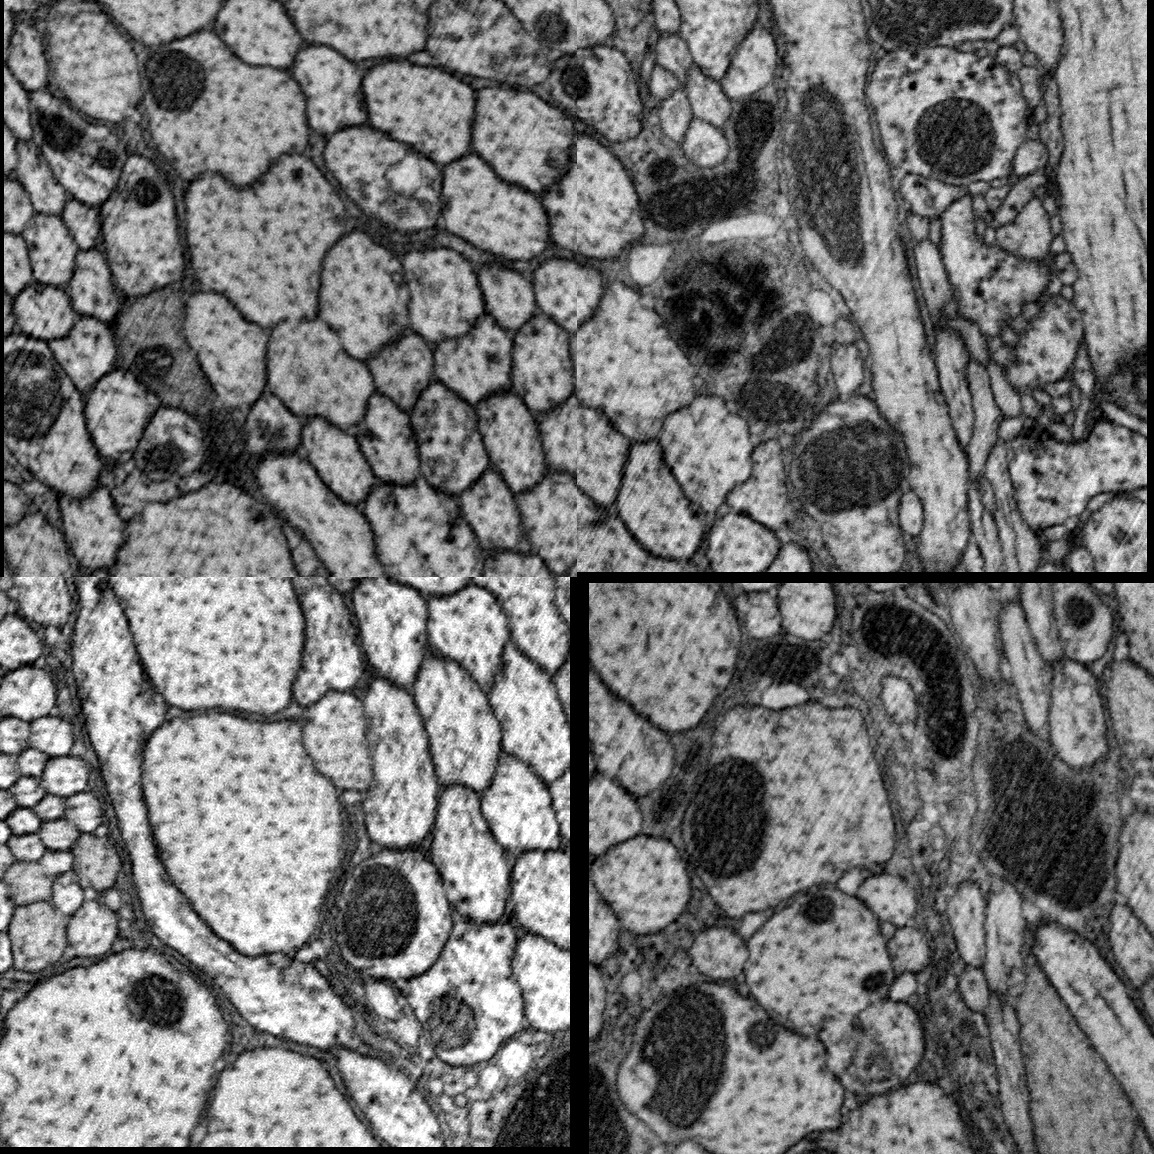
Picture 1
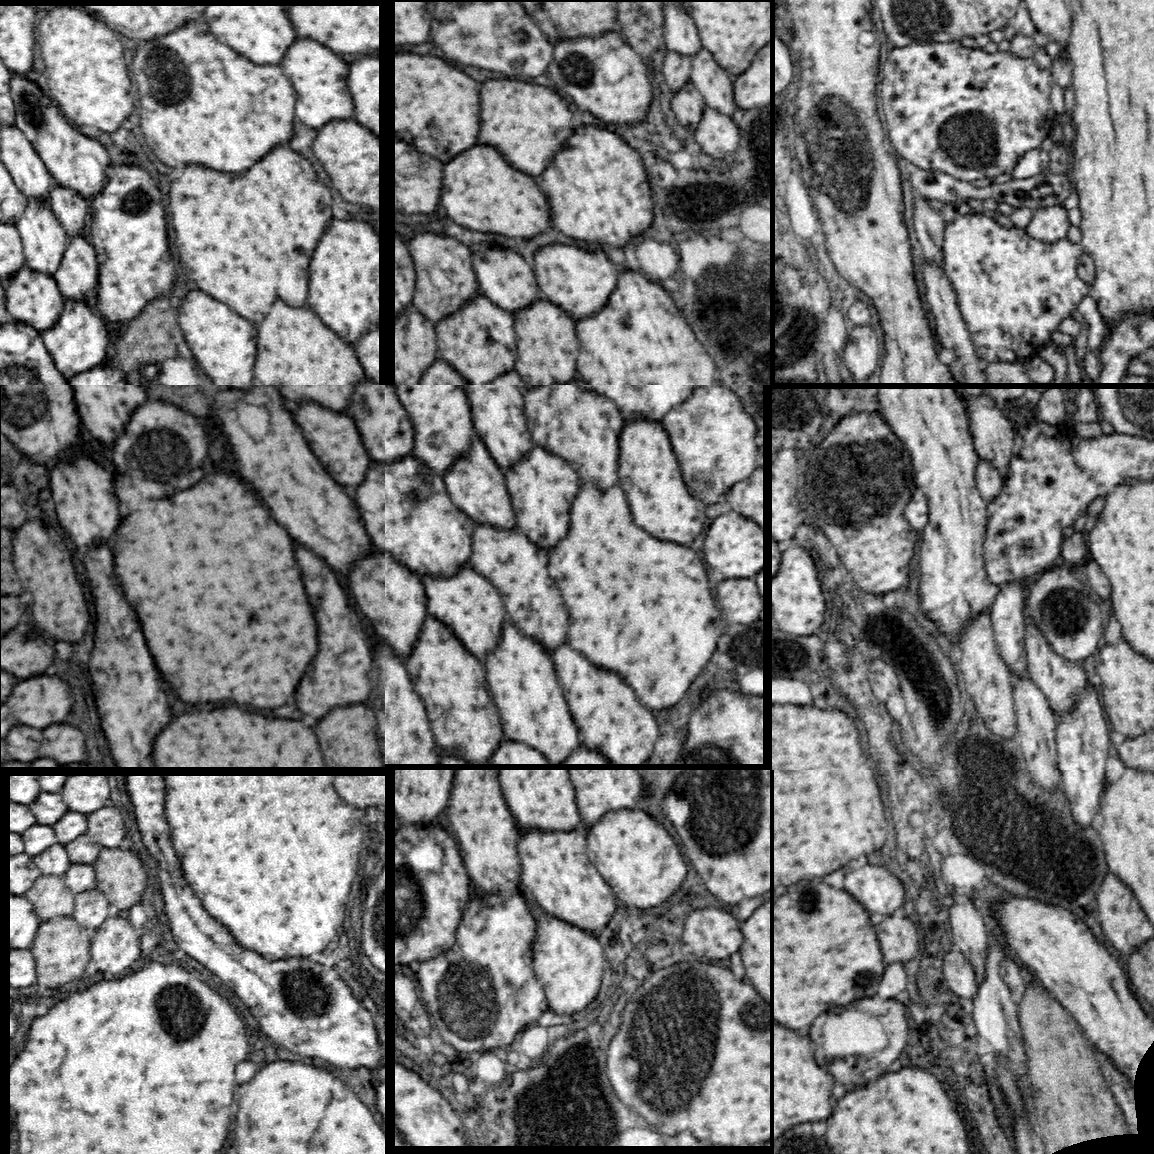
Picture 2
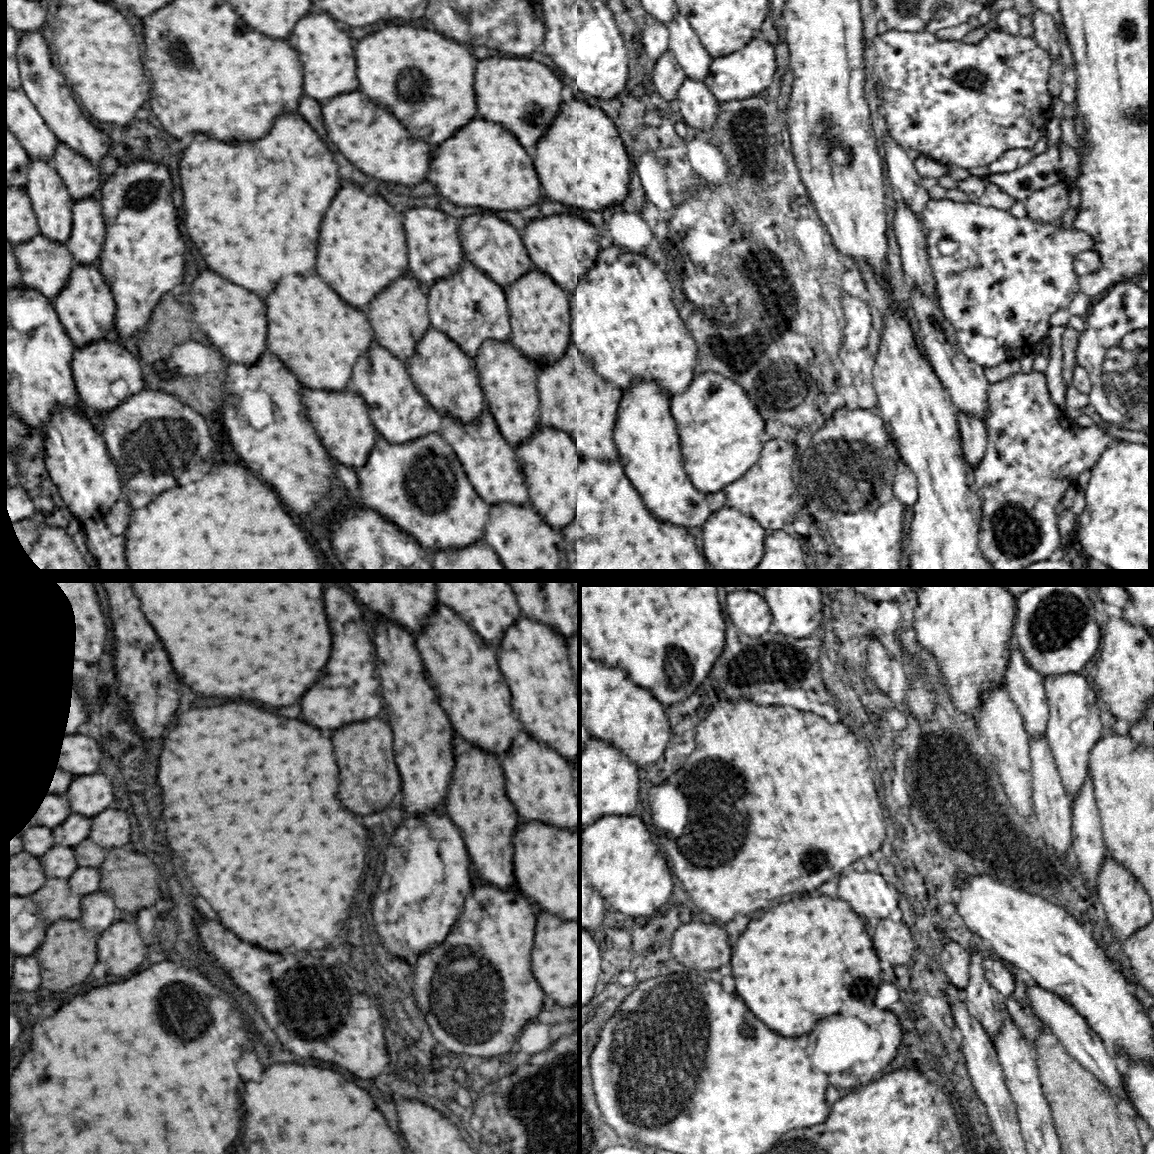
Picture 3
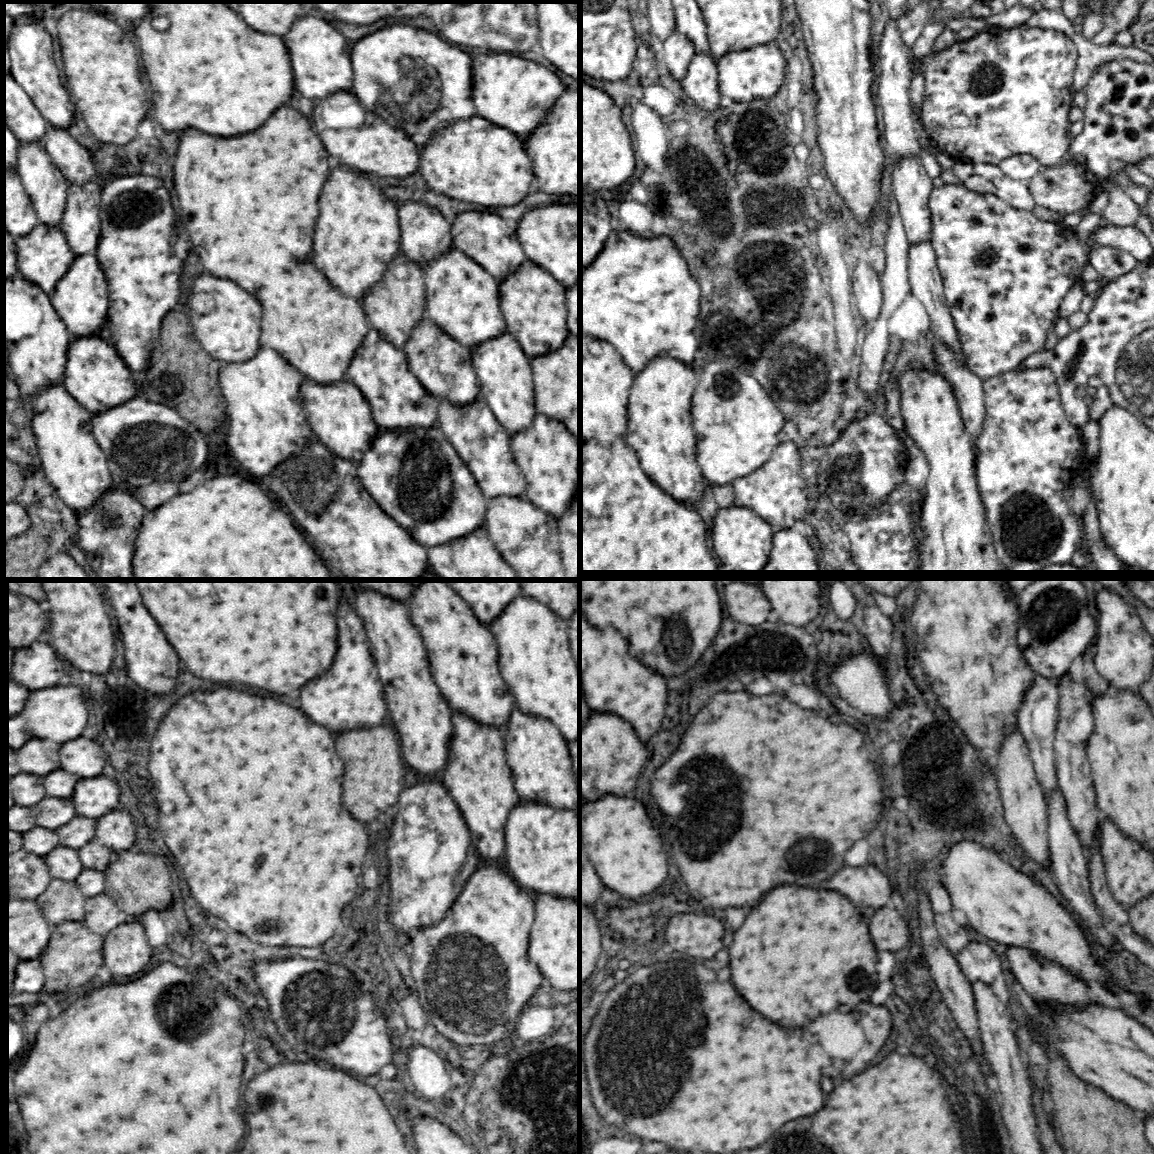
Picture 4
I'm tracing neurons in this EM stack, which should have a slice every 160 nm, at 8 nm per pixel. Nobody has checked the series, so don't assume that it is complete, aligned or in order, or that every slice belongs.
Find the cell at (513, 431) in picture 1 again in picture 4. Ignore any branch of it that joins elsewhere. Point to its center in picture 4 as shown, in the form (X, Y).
(505, 375)

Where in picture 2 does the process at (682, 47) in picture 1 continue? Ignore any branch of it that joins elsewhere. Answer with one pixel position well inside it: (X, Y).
(682, 35)

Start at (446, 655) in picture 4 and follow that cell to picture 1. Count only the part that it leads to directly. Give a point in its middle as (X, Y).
(464, 736)

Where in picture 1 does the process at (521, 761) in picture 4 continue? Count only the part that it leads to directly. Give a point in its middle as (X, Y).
(518, 810)

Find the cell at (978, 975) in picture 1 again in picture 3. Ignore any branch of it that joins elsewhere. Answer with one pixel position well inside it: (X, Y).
(955, 960)

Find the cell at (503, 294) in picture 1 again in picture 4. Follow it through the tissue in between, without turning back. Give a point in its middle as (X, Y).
(487, 239)

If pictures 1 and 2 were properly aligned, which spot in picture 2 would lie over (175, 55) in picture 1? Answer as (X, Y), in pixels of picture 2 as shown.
(166, 62)

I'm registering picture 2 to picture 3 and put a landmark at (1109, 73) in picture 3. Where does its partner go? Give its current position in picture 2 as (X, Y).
(1121, 79)

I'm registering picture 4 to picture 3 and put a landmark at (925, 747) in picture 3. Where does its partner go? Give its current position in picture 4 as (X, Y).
(925, 740)

